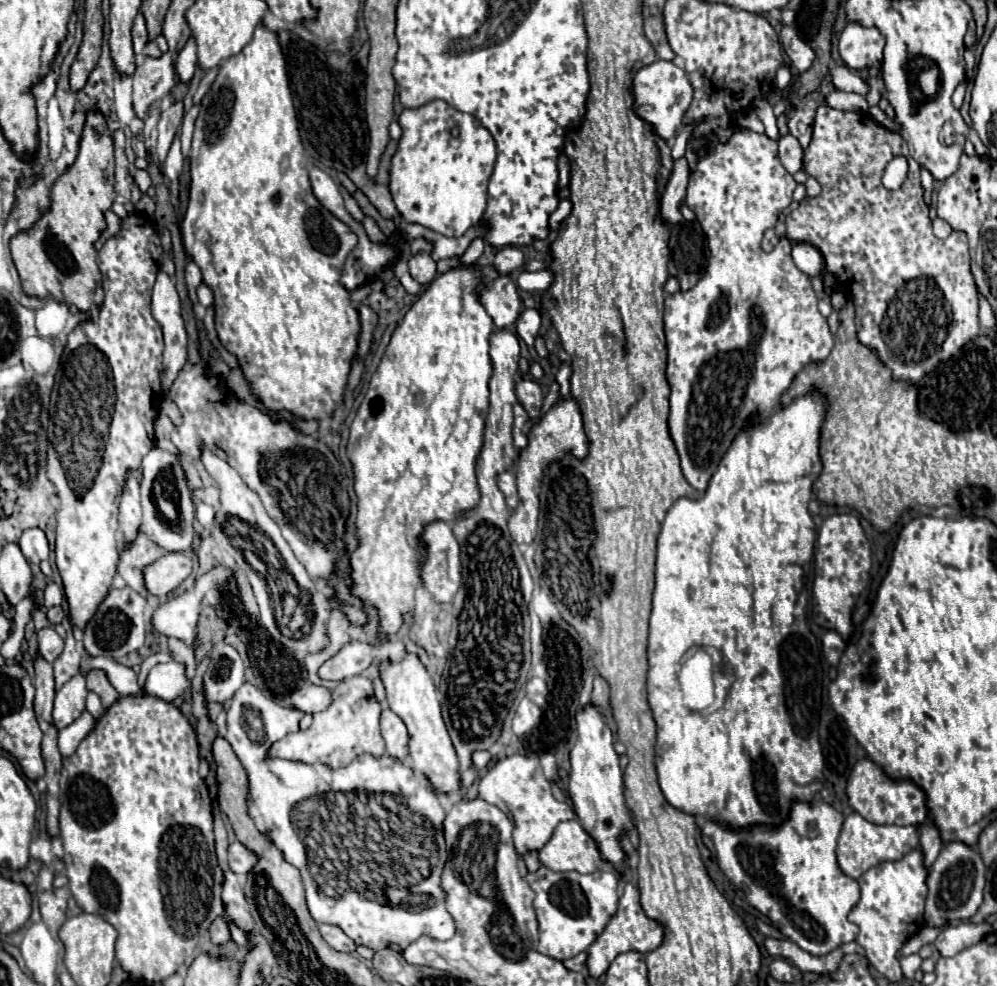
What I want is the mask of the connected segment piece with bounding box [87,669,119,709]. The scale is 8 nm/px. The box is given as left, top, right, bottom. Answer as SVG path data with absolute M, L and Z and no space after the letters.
M91 669L89 671L89 675L87 675L87 689L95 691L101 697L105 709L109 709L119 699L119 693L115 691L115 687L109 683L105 671L101 671L101 669Z

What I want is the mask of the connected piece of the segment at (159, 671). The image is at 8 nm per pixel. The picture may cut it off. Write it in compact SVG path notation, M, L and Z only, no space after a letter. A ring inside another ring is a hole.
M175 661L153 667L147 677L145 691L165 701L173 701L181 693L185 701L191 701L191 683L185 679L183 671L185 667Z

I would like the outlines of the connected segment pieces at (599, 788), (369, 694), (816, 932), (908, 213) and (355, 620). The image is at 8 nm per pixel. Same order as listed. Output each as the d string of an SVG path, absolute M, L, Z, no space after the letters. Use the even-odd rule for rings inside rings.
M587 703L583 709L575 713L577 721L577 741L569 753L571 771L569 771L569 797L573 801L573 809L585 827L585 831L597 841L601 855L605 861L615 867L625 865L625 853L619 847L619 835L623 831L633 829L629 809L625 805L623 795L623 773L619 767L619 755L613 749L611 729L605 723L605 713L601 707Z
M367 677L343 679L331 691L331 705L319 713L313 713L309 729L285 735L271 745L267 755L301 763L325 763L331 769L345 767L363 753L381 757L385 753L385 743L379 731L379 715L381 703L373 695L373 683Z
M823 801L813 803L793 803L789 819L777 827L751 827L747 831L731 831L717 821L705 821L699 825L701 829L701 841L705 847L715 847L717 851L717 863L723 869L723 873L729 877L729 881L735 881L735 887L739 887L747 901L759 909L763 915L771 919L771 923L793 943L797 943L803 951L811 955L827 955L833 949L837 949L843 943L855 941L859 927L855 927L847 915L859 901L859 885L855 879L847 877L835 857L835 847L839 839L839 831L843 825L843 815L835 811L831 805Z
M821 101L803 167L821 183L823 191L815 199L805 197L799 207L787 215L787 239L811 243L823 253L825 271L835 275L839 289L849 295L855 305L857 341L877 353L879 361L891 369L895 381L917 383L943 359L943 343L947 343L947 339L957 339L961 349L961 337L963 345L967 345L979 335L977 287L969 269L967 235L961 231L953 231L947 239L933 235L929 207L923 201L919 181L919 163L909 157L907 143L899 133L885 129L863 113L837 111ZM897 155L909 159L907 181L897 191L889 191L881 185L881 177L887 163Z
M343 605L343 611L347 613L347 617L349 617L349 621L353 625L363 625L367 621L367 617L365 617L365 613L361 609L353 609L351 605Z

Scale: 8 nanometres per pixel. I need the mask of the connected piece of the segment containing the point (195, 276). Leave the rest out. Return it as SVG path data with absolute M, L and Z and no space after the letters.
M189 261L187 267L185 267L185 279L187 279L187 289L189 289L189 297L193 301L193 305L197 305L197 295L195 295L195 289L201 285L201 271L199 267Z

